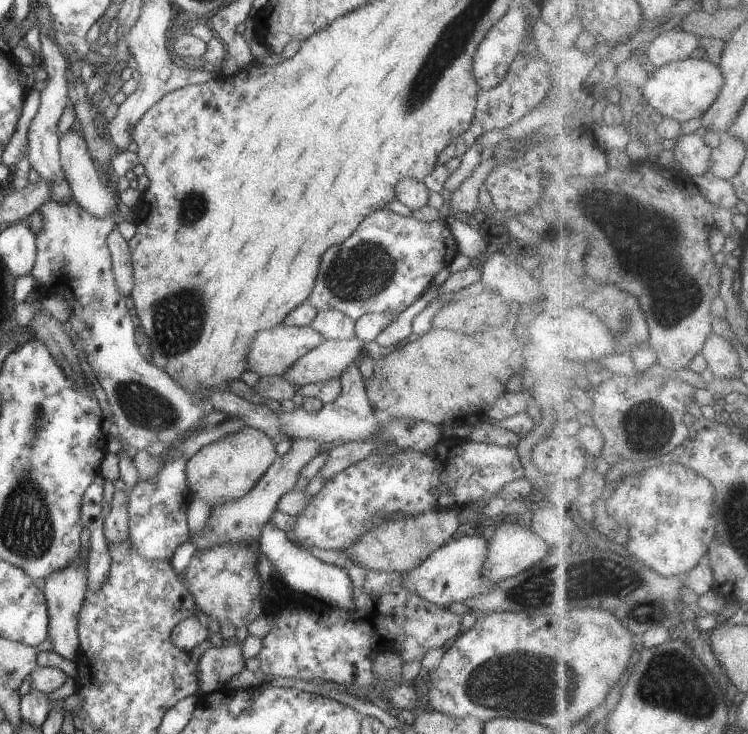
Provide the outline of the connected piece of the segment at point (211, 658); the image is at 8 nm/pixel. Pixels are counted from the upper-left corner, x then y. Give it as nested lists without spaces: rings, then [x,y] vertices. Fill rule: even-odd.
[[[242,643],[223,644],[220,648],[206,650],[197,664],[200,696],[218,691],[236,674],[245,669]]]

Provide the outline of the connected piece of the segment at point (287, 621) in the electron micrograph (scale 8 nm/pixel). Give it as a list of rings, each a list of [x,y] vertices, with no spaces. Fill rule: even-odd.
[[[306,547],[302,549],[321,562],[346,570],[352,582],[357,607],[354,610],[320,610],[284,606],[282,610],[278,610],[274,614],[274,626],[262,639],[262,650],[256,656],[264,674],[274,678],[296,678],[308,683],[338,683],[344,690],[367,694],[371,693],[376,685],[372,666],[377,658],[379,645],[380,648],[386,648],[386,644],[394,642],[395,652],[406,653],[406,656],[403,656],[405,662],[421,662],[428,650],[439,646],[447,648],[462,634],[462,618],[442,605],[432,604],[408,592],[402,586],[404,573],[366,570],[342,550]],[[376,586],[380,594],[384,594],[384,606],[380,606],[374,596]],[[390,613],[394,613],[394,618]]]

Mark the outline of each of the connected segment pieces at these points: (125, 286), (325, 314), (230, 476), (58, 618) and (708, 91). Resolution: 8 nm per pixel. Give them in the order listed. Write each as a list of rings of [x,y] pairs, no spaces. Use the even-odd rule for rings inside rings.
[[[118,227],[110,232],[107,242],[112,254],[114,282],[120,290],[120,294],[130,300],[132,288],[134,288],[134,278],[128,242],[122,238]]]
[[[322,310],[310,324],[324,339],[350,340],[356,337],[355,322],[340,310]]]
[[[245,425],[234,434],[212,442],[188,459],[186,475],[190,501],[202,498],[210,507],[242,498],[279,458],[276,444],[262,430]]]
[[[78,556],[72,564],[68,564],[68,568],[50,574],[50,578],[46,578],[46,584],[44,584],[44,590],[42,590],[47,604],[48,638],[54,646],[52,652],[71,661],[75,661],[79,650],[77,617],[82,609],[84,596],[86,596],[86,564],[84,556]]]
[[[693,56],[690,59],[676,60],[665,66],[656,67],[650,74],[646,86],[642,86],[643,96],[651,110],[656,110],[664,118],[674,119],[680,124],[694,118],[703,118],[720,98],[726,86],[726,76],[722,66],[716,66],[706,57]]]

